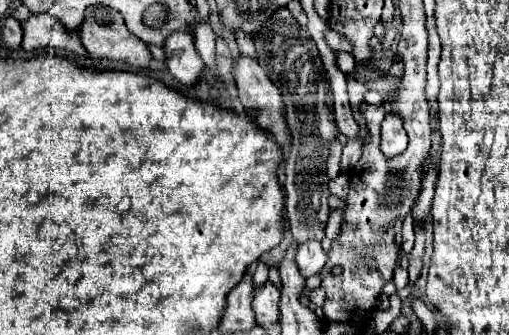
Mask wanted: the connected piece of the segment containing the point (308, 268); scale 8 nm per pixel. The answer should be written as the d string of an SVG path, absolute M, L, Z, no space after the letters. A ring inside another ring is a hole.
M311 243L311 245L299 245L295 263L299 267L299 273L307 279L311 275L317 275L325 267L327 255L321 249L321 243Z

